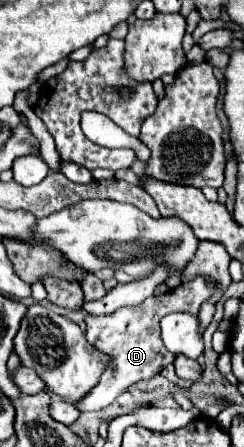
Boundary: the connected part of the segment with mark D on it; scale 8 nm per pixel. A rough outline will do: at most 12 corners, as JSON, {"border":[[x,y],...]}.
{"border":[[199,275],[121,307],[87,315],[87,341],[109,357],[101,381],[77,403],[99,411],[175,355],[161,317],[213,295]]}

